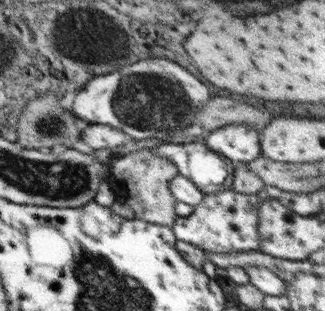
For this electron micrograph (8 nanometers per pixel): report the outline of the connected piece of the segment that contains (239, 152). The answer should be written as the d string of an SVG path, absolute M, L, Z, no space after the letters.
M231 124L210 131L206 145L234 164L254 161L261 155L260 133L245 124Z

